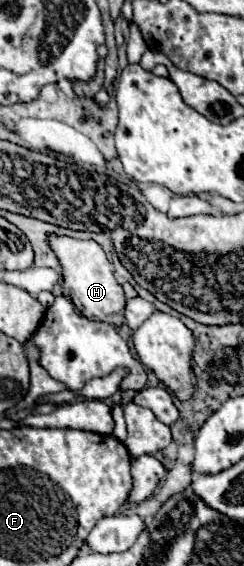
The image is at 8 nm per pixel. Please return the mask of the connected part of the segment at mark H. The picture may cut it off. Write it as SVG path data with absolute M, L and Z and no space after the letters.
M50 233L48 245L54 251L62 271L64 271L64 289L70 293L70 299L76 303L76 309L92 321L108 321L110 325L124 323L124 291L114 279L112 263L108 261L102 247L92 239L74 239Z

